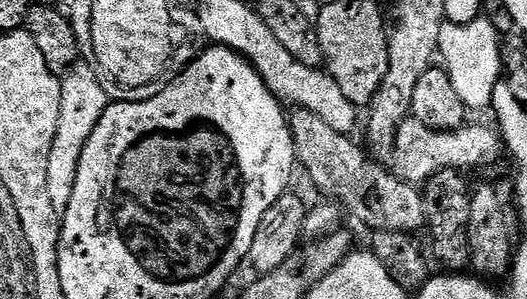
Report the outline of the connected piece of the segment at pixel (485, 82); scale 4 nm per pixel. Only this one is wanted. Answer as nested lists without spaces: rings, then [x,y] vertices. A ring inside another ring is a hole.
[[[485,17],[464,26],[442,23],[438,53],[441,59],[443,57],[444,69],[449,73],[455,92],[467,110],[487,110],[493,104],[495,85],[501,82],[504,73],[501,48],[502,39],[498,30]]]

